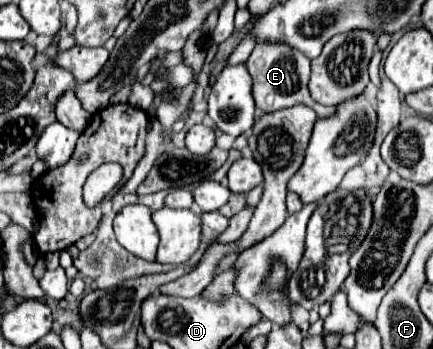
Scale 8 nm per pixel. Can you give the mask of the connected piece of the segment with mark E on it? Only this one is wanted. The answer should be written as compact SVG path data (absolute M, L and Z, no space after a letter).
M255 46L245 66L253 78L253 98L259 110L275 112L295 104L305 104L315 110L317 102L307 90L309 58L305 58L299 50L289 50L289 46Z

